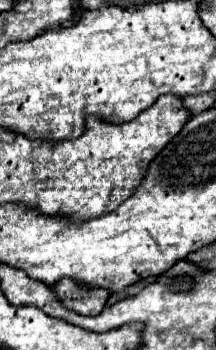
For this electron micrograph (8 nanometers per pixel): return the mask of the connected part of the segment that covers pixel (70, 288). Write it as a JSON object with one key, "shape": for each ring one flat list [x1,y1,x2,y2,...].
{"shape":[[63,278,54,287,58,298,62,299,64,307,76,311,78,315,98,315,104,309,104,305,110,297,110,293,106,289,86,289,72,284,77,283,70,278]]}

